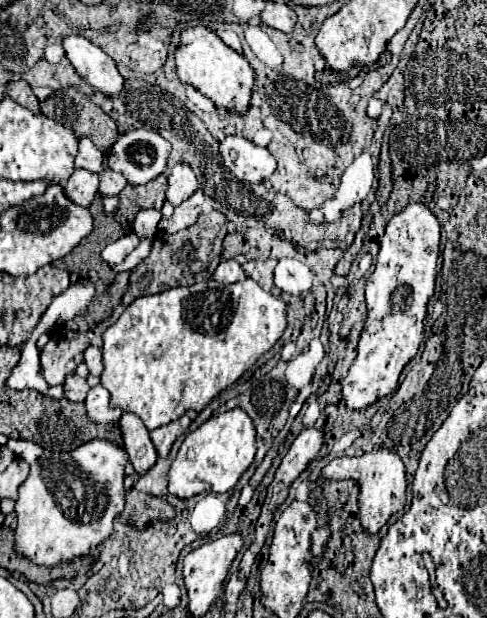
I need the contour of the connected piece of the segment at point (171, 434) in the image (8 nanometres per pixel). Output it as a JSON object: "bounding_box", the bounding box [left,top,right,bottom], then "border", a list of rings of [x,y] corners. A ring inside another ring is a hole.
{"bounding_box":[149,421,183,457],"border":[[[173,421],[169,425],[163,425],[163,427],[157,427],[149,433],[155,449],[157,449],[157,455],[159,457],[167,457],[169,451],[171,451],[171,445],[175,443],[175,439],[183,433],[183,427],[179,425],[179,421]]]}

